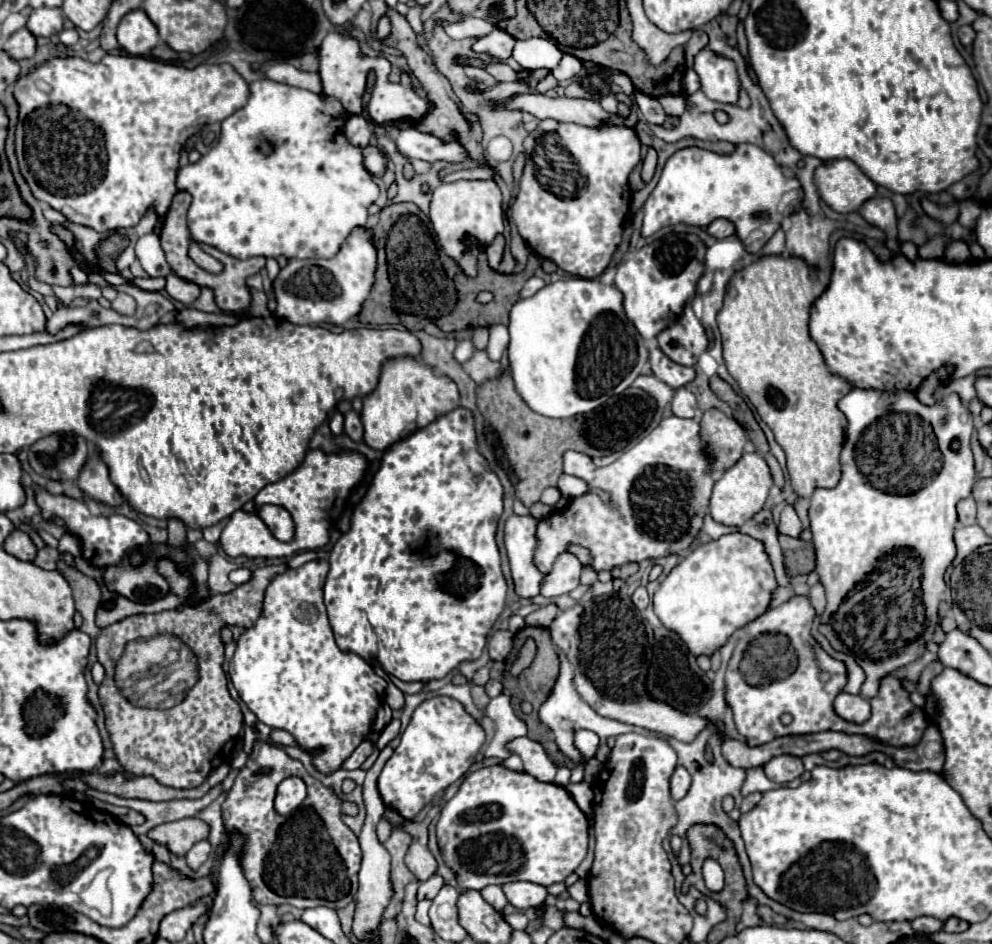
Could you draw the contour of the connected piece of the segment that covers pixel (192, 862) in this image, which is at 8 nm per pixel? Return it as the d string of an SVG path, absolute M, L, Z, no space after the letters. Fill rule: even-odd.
M203 840L203 842L199 842L199 844L195 844L189 852L187 852L187 866L191 868L191 870L197 870L207 858L209 858L209 854L211 854L211 844L207 842L207 840Z

